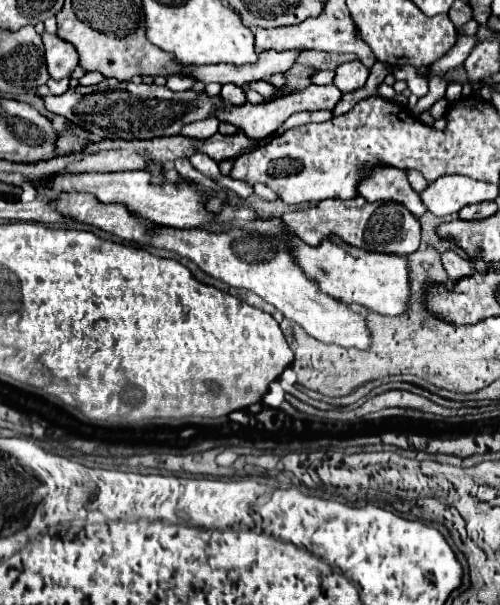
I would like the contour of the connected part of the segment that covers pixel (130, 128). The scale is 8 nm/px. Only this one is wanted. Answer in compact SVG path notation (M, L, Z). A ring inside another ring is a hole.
M104 79L102 83L90 87L78 85L68 89L64 95L46 95L44 103L48 111L64 115L68 121L78 123L100 139L170 137L180 133L180 127L216 115L216 111L226 105L222 95L210 97L206 91L196 93L194 89L186 89L182 93L174 93L166 85L146 85L118 79Z

